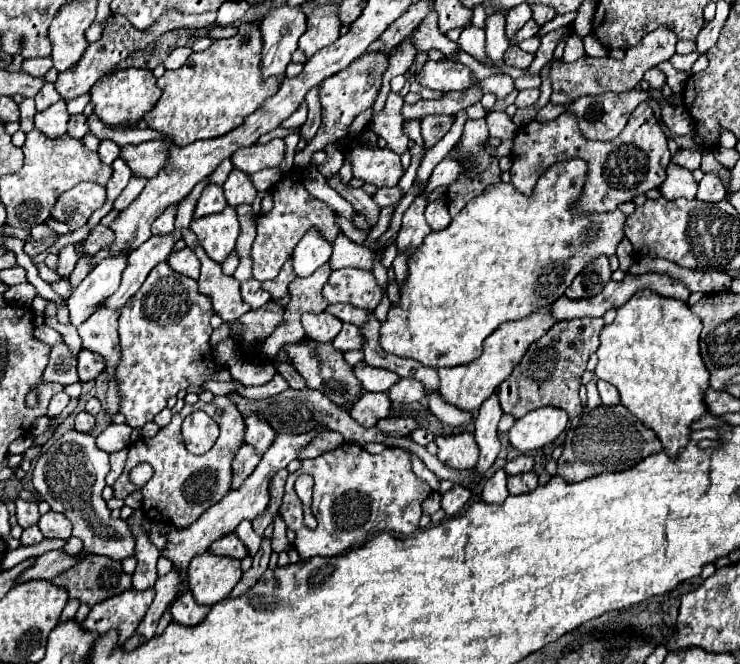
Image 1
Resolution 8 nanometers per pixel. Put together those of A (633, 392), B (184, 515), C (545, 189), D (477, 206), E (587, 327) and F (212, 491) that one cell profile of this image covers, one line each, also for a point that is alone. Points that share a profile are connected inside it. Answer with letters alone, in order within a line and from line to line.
A
B F
C D
E

